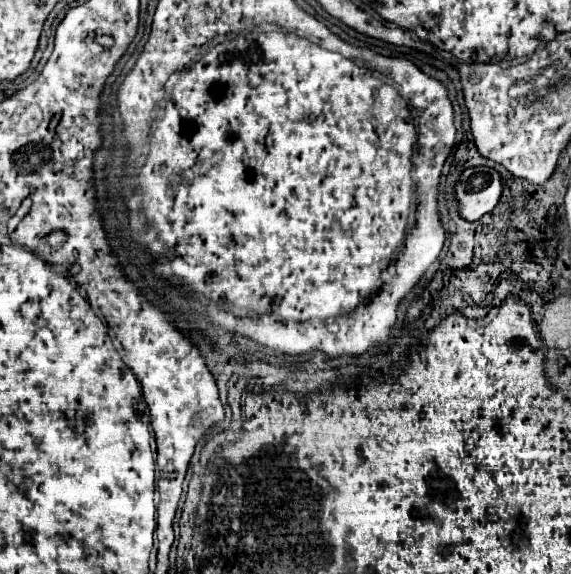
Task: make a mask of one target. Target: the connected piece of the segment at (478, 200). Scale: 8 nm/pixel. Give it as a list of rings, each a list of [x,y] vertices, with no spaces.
[[[484,165],[464,169],[454,185],[458,213],[466,221],[478,221],[482,215],[490,213],[496,207],[500,193],[502,179],[498,171]]]

